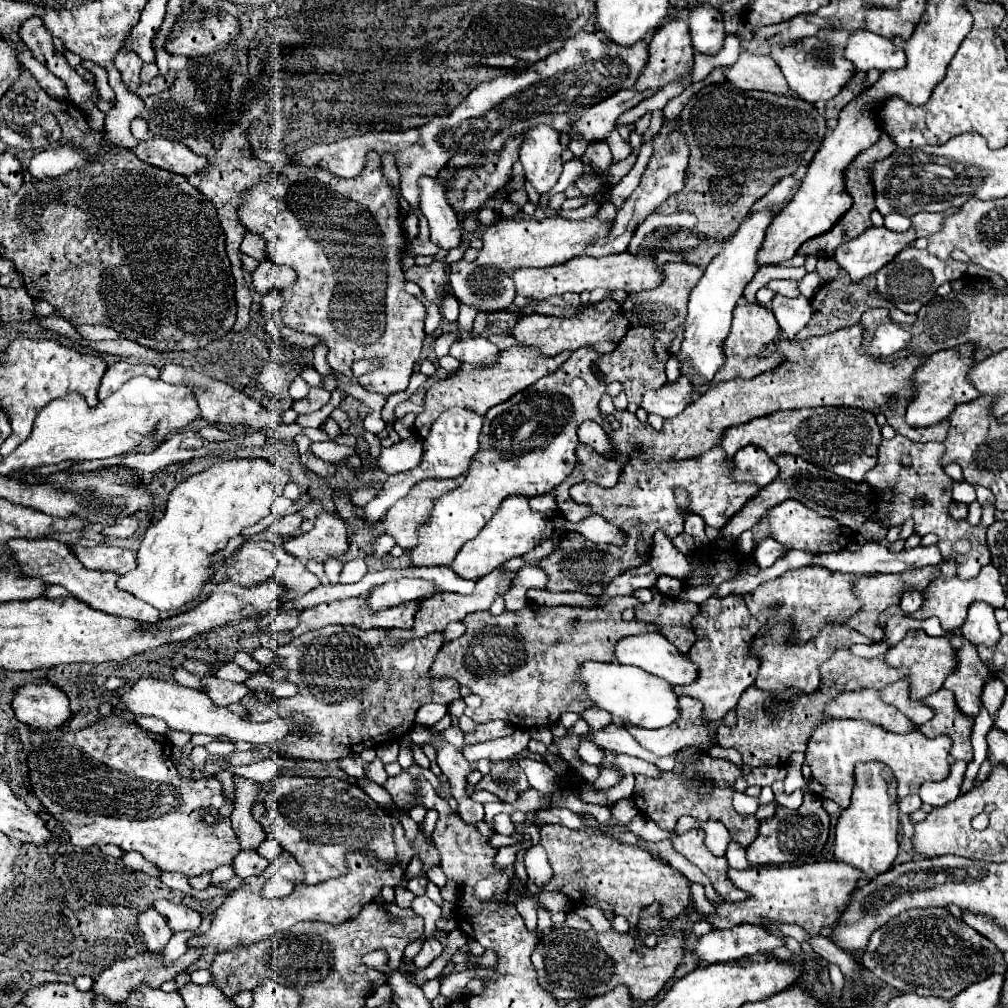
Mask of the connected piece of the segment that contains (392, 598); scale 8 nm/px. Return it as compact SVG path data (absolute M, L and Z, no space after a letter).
M400 578L400 580L388 580L384 584L378 584L372 588L372 592L366 598L368 610L384 610L392 608L404 602L424 600L434 594L440 594L438 586L434 582L422 580L422 578Z

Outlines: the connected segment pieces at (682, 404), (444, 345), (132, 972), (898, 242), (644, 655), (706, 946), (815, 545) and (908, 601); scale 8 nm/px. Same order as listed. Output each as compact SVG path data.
M680 376L676 382L666 382L662 388L646 392L642 398L642 408L648 414L674 418L698 396L700 396L698 388L692 386L686 376Z
M442 334L442 336L436 340L436 344L434 344L436 358L446 356L446 354L448 354L448 348L450 348L450 346L452 346L452 342L454 342L454 340L458 340L458 338L462 338L462 336L458 336L458 334Z
M188 948L188 952L174 964L170 966L164 966L160 962L160 954L148 954L148 952L140 952L136 954L134 958L128 958L128 960L118 960L114 962L110 968L106 968L96 980L94 980L94 986L92 986L92 992L96 996L106 996L110 1002L118 1004L118 1002L126 1002L126 996L130 996L138 986L146 984L150 988L160 988L166 980L172 980L174 974L186 970L192 962L196 962L200 958L202 950L200 948Z
M870 226L858 238L844 242L834 250L832 258L844 268L854 282L860 282L864 276L874 274L886 262L890 262L898 250L904 250L912 240L916 240L916 230L908 232L892 232L884 226Z
M640 634L640 636L626 636L616 642L614 646L614 658L618 664L630 664L638 666L644 672L650 672L662 680L666 680L672 686L682 686L682 684L692 684L696 680L696 664L688 660L688 656L678 654L676 646L668 642L662 634Z
M740 924L730 930L712 930L698 938L694 954L698 954L698 966L732 962L742 956L754 956L764 950L776 950L784 942L764 930L764 926Z
M798 500L780 502L778 506L768 510L766 518L768 518L768 526L770 526L770 536L776 542L780 542L786 548L786 552L788 550L804 550L804 552L812 552L812 554L836 552L836 550L842 550L852 540L850 528L838 524L834 518L820 516L818 512L800 504Z
M910 590L902 596L902 602L900 602L900 608L904 612L914 612L918 608L922 608L922 602L924 602L924 590Z

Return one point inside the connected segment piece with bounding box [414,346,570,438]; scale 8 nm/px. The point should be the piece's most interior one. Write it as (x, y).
(476, 387)

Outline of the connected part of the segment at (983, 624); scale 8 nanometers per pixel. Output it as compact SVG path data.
M974 602L968 610L968 618L960 628L962 636L974 646L996 646L1002 636L994 618L994 608L986 602Z

